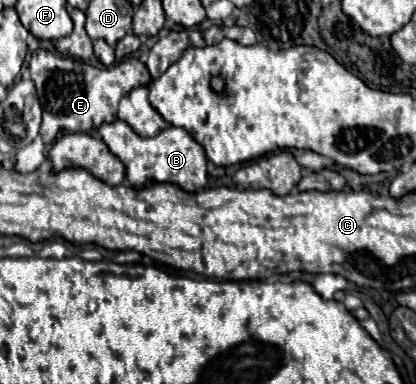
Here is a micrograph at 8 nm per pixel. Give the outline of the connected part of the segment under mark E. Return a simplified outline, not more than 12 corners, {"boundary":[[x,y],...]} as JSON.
{"boundary":[[36,49],[40,137],[90,133],[152,81],[134,57],[98,69]]}

